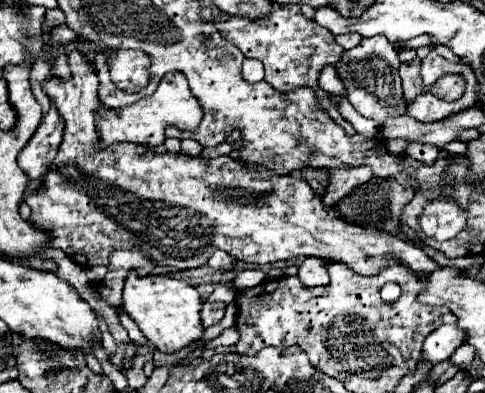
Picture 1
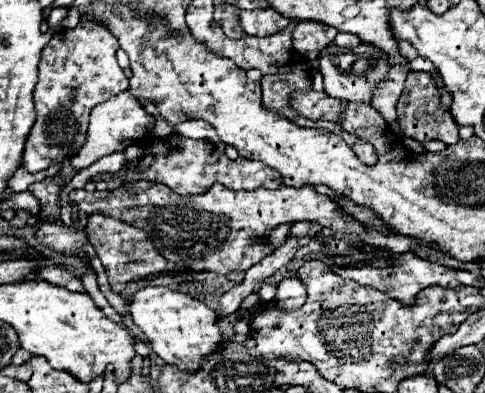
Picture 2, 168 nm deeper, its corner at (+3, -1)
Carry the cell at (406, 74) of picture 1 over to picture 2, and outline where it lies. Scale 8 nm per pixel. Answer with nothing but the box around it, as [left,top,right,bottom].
[396,71,460,145]

